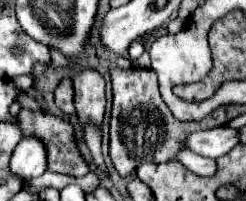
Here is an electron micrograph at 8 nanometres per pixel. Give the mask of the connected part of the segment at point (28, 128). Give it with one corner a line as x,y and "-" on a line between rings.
20,109
16,123
22,129
24,137
36,137
44,143
50,171
74,177
88,173
88,165
84,163
74,143
74,129
68,119

